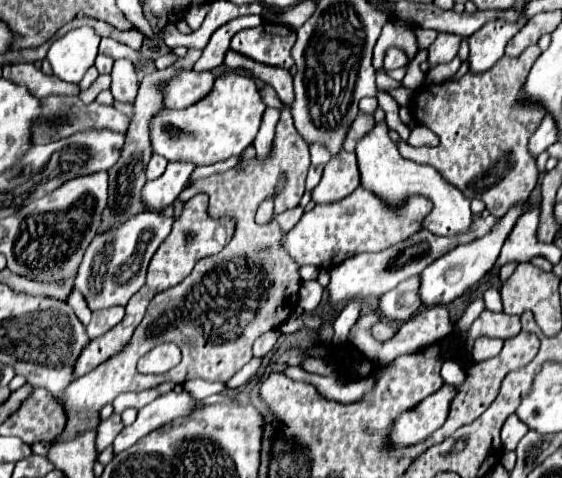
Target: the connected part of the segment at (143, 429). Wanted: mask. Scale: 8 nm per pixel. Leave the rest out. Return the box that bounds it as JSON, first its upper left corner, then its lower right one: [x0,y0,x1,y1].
[114,389,204,453]

